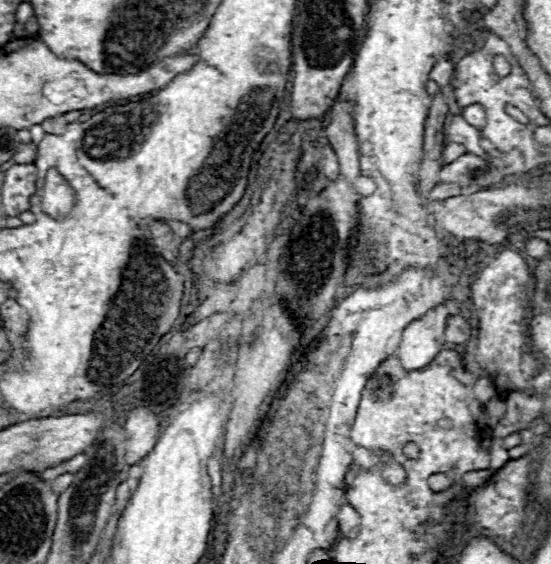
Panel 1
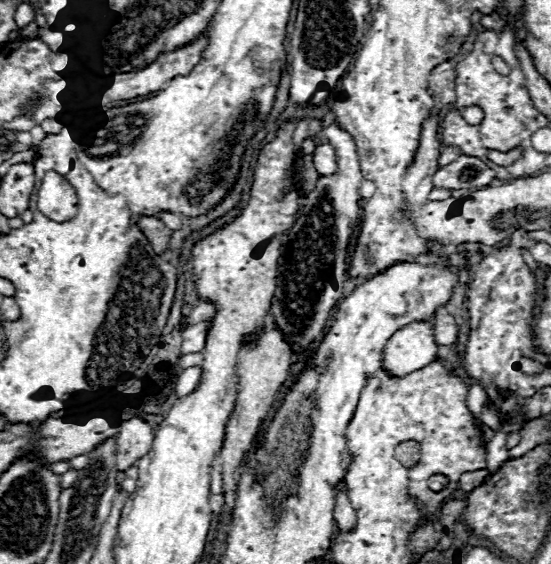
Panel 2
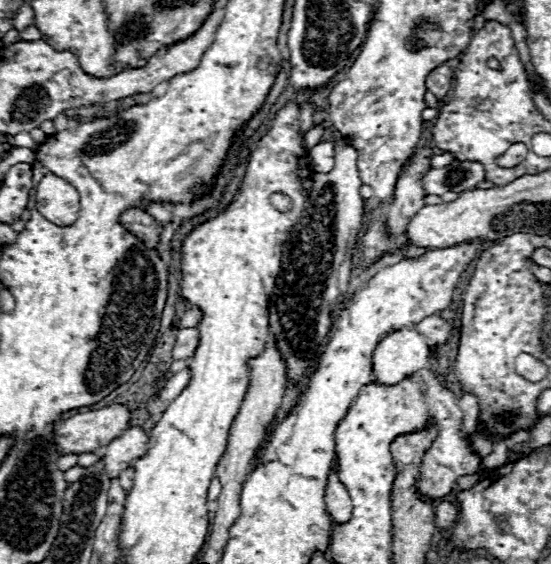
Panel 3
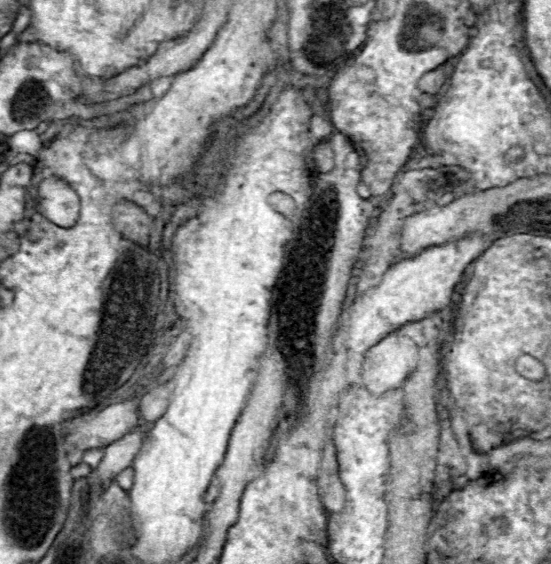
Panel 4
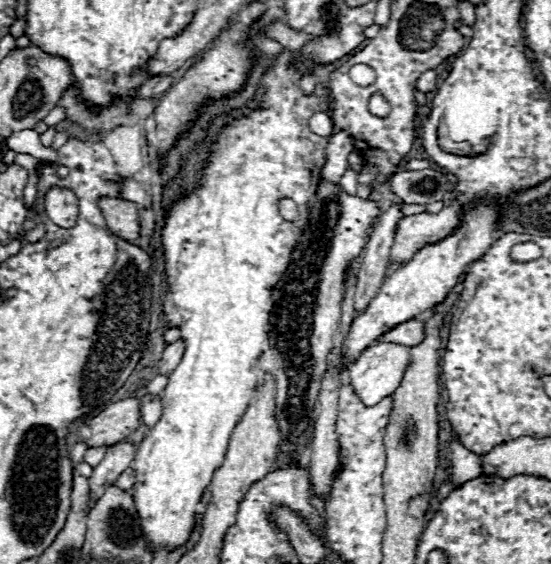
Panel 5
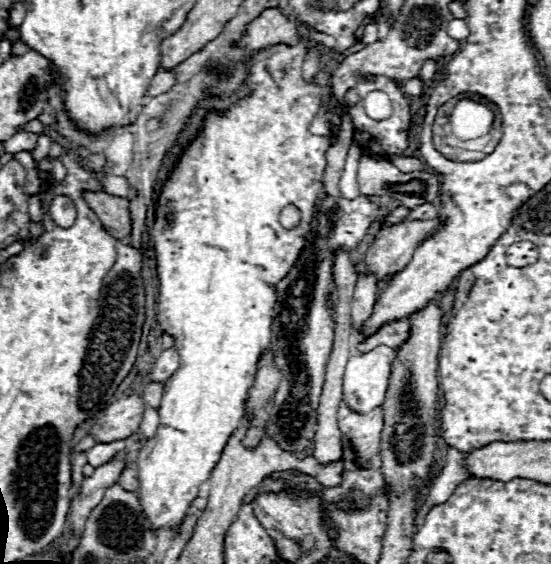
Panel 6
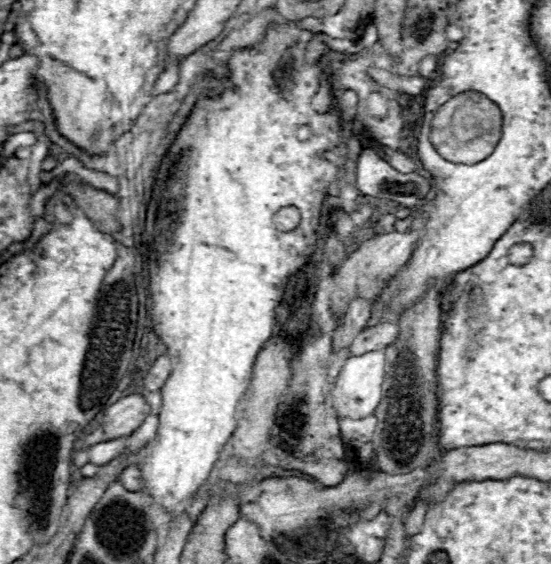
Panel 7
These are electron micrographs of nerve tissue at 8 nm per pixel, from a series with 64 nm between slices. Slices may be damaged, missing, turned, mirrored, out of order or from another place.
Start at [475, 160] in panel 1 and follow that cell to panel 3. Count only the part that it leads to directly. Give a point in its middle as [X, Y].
[458, 177]

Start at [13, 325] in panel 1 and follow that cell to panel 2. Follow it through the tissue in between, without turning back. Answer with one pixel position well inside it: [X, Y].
[11, 311]

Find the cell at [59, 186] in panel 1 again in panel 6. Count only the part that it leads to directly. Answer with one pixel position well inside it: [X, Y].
[62, 210]

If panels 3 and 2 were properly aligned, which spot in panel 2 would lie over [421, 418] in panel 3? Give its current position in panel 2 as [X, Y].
[421, 418]

